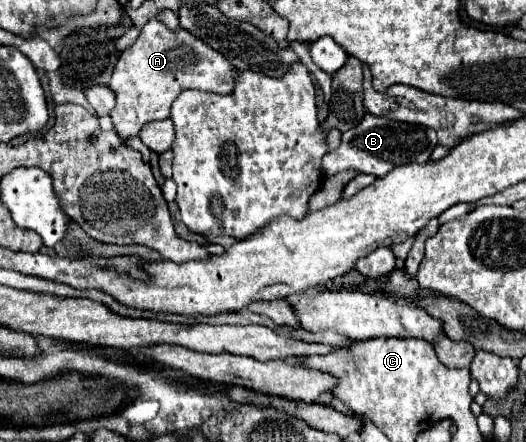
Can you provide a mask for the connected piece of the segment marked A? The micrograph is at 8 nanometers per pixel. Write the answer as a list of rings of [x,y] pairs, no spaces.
[[[150,19],[142,27],[136,43],[122,51],[110,79],[110,87],[116,91],[116,107],[110,113],[116,133],[126,143],[130,135],[140,133],[144,123],[166,119],[174,99],[184,89],[230,93],[232,75],[234,67],[228,59],[202,43],[202,39],[192,37],[192,33],[184,29],[170,31],[160,21]]]

